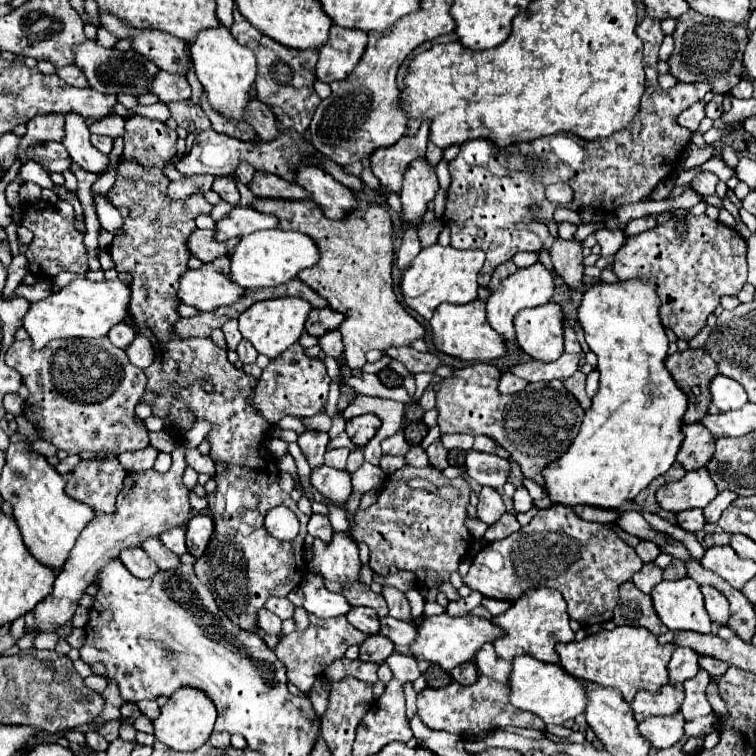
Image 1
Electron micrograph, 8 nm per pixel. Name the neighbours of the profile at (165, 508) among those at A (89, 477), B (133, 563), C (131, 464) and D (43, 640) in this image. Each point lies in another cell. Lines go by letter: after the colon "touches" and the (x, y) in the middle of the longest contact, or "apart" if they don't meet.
A: touches (115, 500)
B: touches (125, 548)
C: touches (140, 470)
D: touches (46, 632)

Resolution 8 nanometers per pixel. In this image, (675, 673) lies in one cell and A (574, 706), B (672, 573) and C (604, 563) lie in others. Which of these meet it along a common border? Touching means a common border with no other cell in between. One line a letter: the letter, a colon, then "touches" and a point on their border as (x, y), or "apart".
A: apart
B: apart
C: apart

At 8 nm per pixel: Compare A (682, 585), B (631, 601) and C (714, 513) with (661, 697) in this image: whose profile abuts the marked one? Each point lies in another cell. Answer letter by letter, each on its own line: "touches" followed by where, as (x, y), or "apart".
A: apart
B: apart
C: apart

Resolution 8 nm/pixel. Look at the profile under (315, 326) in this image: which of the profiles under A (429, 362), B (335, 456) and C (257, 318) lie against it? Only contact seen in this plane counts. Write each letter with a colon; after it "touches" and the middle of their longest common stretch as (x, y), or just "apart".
A: apart
B: apart
C: touches (305, 319)

